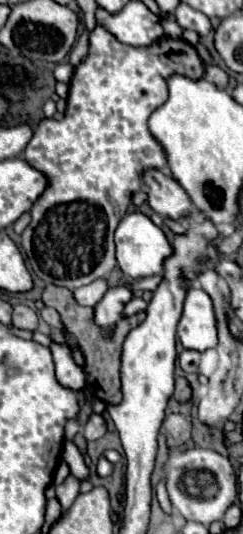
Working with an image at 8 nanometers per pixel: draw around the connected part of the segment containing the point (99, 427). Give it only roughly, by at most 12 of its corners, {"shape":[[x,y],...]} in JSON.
{"shape":[[91,414],[83,436],[103,436],[105,420]]}

